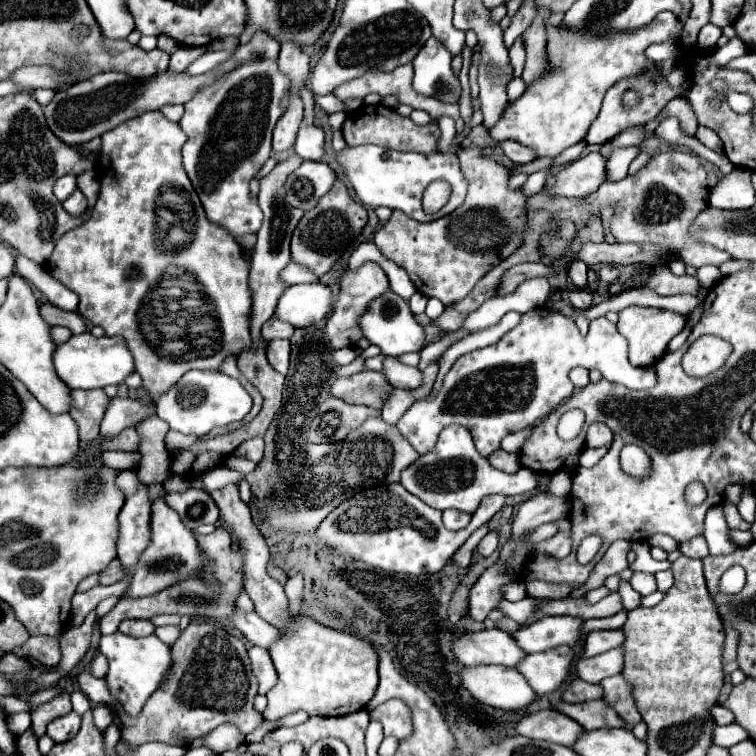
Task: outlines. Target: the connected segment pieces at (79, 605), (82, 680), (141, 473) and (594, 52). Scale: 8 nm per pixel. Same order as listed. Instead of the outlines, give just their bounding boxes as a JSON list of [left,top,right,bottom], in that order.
[[70,576,128,626],[78,672,118,706],[136,416,170,484],[488,12,682,156]]

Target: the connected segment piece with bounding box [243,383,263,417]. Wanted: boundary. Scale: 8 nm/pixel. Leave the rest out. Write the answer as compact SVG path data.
M246 383L243 386L247 390L248 394L250 394L250 396L252 397L252 408L250 413L255 413L256 417L262 408L263 397L251 383Z

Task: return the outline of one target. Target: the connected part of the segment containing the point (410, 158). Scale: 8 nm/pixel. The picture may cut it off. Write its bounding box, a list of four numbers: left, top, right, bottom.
[336,146,466,222]

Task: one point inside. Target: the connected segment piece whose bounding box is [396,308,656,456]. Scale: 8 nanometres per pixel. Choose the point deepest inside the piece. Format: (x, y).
(506, 387)

